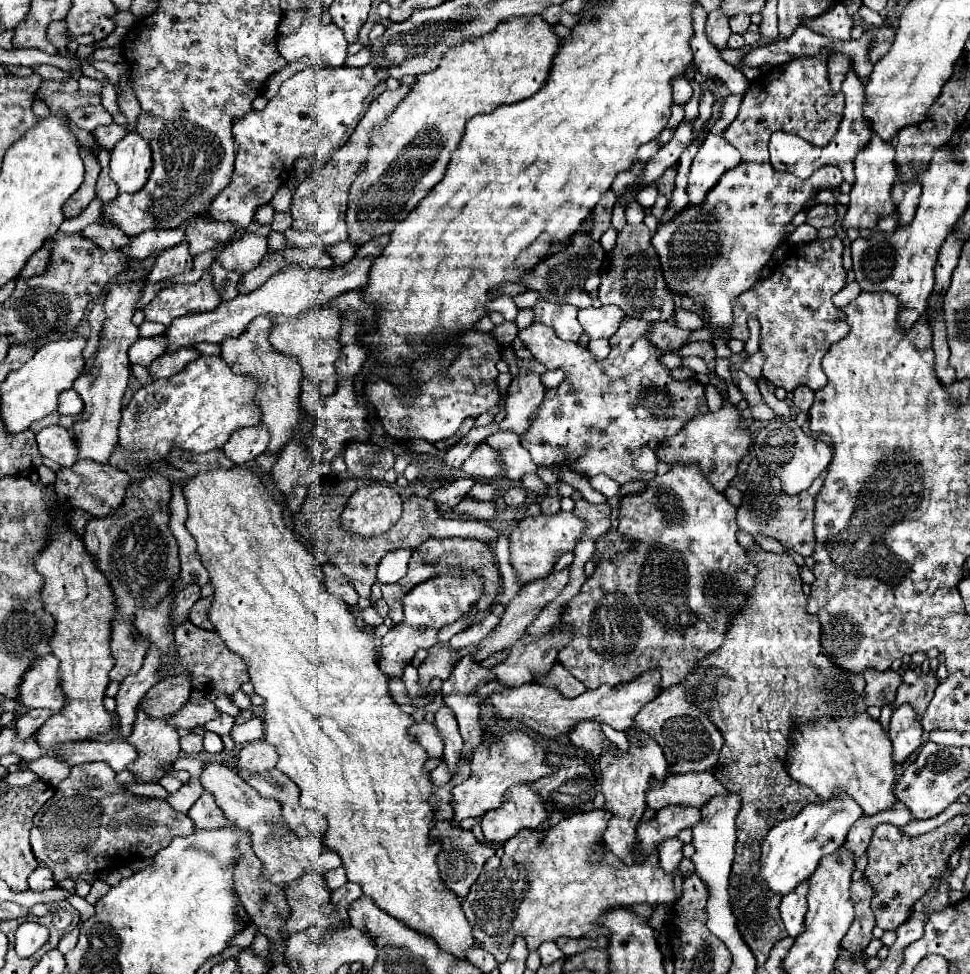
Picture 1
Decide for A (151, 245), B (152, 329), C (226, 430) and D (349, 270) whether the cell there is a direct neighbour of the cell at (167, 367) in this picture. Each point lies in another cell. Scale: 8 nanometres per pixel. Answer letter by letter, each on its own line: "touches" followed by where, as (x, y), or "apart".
A: apart
B: apart
C: touches (178, 372)
D: touches (178, 349)

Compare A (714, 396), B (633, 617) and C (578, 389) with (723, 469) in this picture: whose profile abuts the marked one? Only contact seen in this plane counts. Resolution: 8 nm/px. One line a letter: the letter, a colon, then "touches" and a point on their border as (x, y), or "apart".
A: touches (719, 407)
B: touches (702, 471)
C: touches (682, 426)

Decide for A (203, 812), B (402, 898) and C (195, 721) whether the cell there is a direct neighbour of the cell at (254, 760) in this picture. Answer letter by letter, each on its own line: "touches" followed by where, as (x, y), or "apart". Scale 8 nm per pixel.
A: apart
B: touches (275, 748)
C: apart

